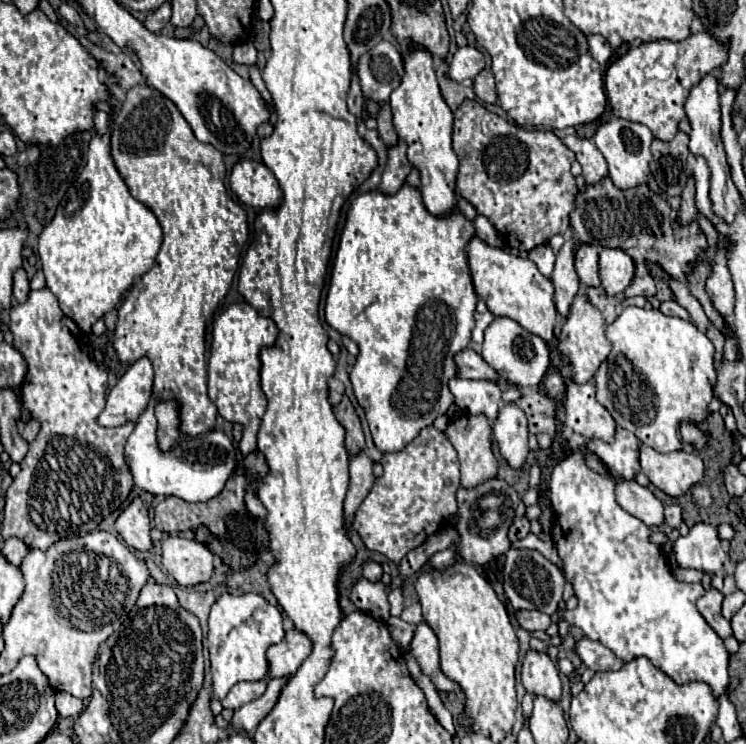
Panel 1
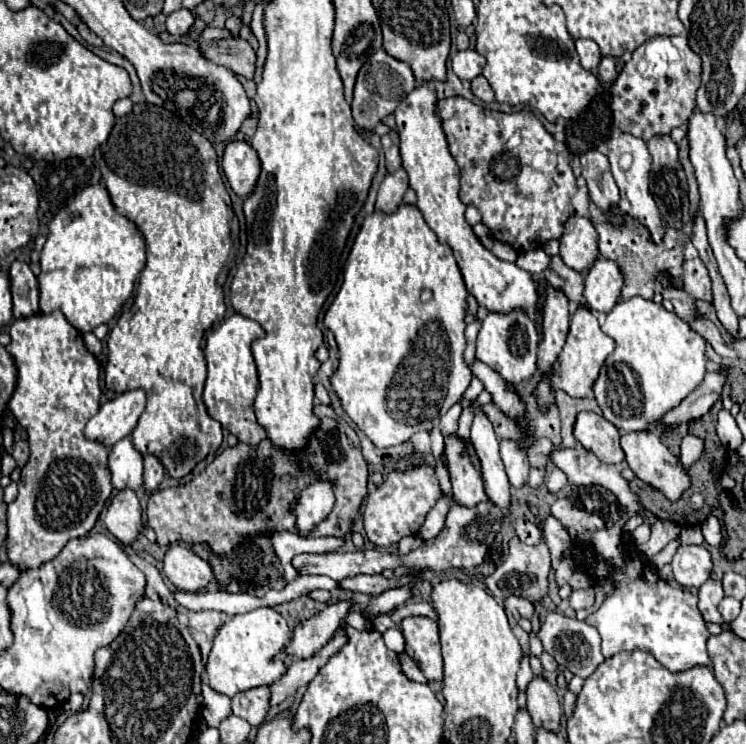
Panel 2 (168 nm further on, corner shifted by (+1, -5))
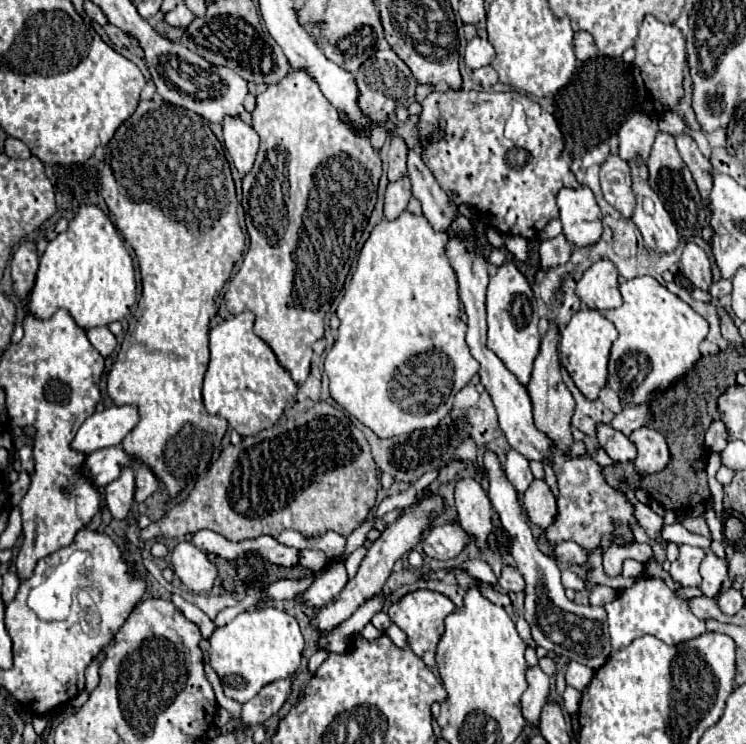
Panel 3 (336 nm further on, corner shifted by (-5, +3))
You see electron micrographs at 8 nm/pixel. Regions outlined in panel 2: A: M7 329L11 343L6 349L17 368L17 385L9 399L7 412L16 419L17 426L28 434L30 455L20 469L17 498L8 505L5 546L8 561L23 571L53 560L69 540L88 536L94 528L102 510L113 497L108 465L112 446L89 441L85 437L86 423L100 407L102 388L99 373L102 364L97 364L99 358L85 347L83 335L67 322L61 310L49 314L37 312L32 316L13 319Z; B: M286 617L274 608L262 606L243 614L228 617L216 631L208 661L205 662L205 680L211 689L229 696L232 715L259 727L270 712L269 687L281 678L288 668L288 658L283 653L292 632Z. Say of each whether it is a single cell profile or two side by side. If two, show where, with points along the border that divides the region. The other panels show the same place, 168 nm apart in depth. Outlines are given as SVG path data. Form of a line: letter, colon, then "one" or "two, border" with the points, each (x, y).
A: one
B: two, border (267, 687), (265, 685), (250, 687), (238, 691), (230, 699)

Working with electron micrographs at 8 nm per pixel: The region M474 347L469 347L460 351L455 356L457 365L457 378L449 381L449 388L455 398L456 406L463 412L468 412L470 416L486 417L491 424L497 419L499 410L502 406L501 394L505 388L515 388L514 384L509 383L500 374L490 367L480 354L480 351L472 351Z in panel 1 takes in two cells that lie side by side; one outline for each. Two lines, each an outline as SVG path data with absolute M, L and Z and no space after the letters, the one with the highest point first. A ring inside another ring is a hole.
M471 346L464 349L455 356L457 378L492 381L492 383L496 383L503 389L515 388L514 384L500 377L500 374L484 361L478 349L472 351L473 348Z
M452 378L449 388L455 398L456 406L470 416L486 417L491 424L497 419L502 406L503 388L485 380Z

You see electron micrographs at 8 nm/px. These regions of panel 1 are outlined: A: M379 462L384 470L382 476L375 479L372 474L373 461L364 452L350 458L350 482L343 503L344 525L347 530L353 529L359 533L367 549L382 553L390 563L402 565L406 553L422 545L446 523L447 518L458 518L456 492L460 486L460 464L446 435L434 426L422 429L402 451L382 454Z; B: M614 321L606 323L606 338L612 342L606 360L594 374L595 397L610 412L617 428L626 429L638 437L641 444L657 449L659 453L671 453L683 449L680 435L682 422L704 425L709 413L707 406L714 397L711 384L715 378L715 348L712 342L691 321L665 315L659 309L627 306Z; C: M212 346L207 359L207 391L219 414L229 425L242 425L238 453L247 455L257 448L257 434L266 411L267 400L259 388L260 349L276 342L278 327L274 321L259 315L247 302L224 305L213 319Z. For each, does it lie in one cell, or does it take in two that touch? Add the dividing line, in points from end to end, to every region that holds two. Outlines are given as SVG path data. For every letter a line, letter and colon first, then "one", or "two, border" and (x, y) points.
A: two, border (375, 479), (371, 489), (354, 513), (352, 528)
B: one
C: one

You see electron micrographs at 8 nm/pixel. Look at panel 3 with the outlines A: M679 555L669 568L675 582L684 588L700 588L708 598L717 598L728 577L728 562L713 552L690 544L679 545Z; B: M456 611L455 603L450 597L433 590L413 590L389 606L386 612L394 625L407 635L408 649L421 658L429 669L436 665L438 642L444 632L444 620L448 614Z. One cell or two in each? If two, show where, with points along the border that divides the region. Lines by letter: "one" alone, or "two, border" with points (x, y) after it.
A: two, border (706, 551), (699, 565), (700, 587)
B: one

